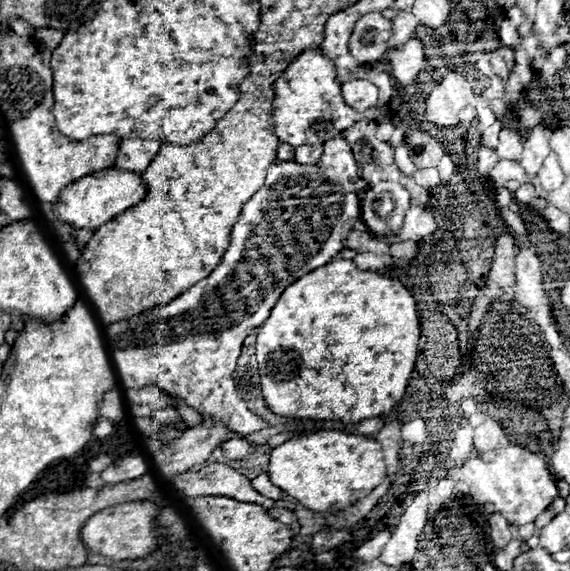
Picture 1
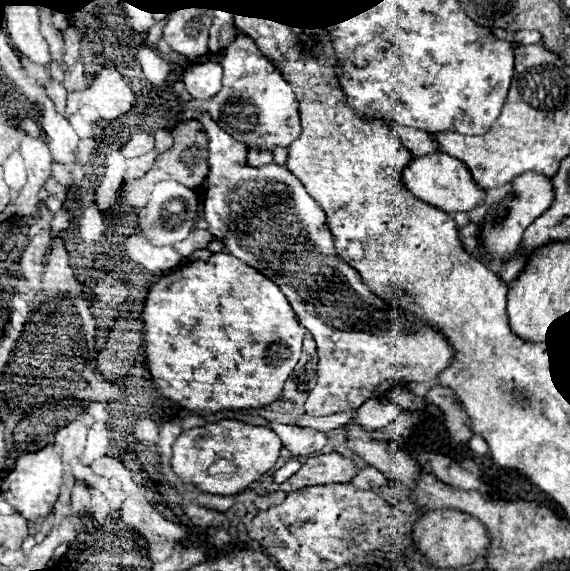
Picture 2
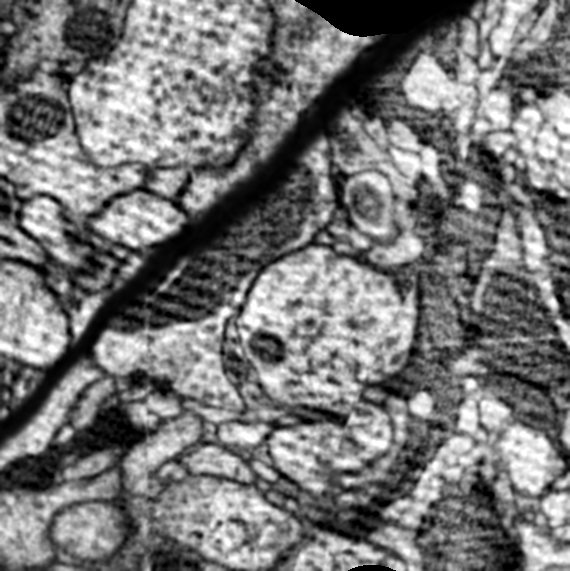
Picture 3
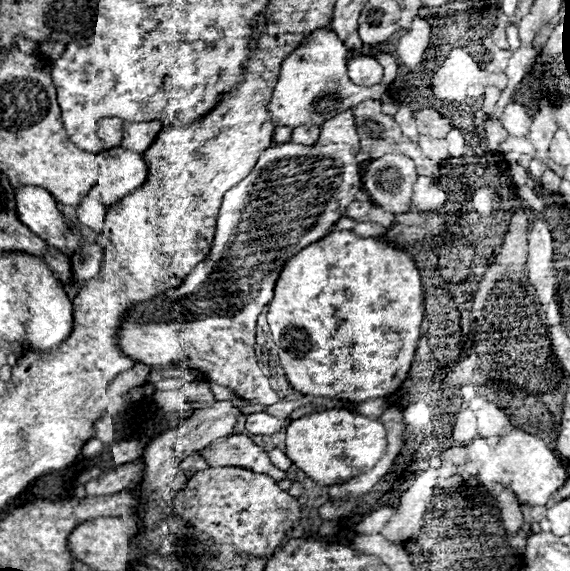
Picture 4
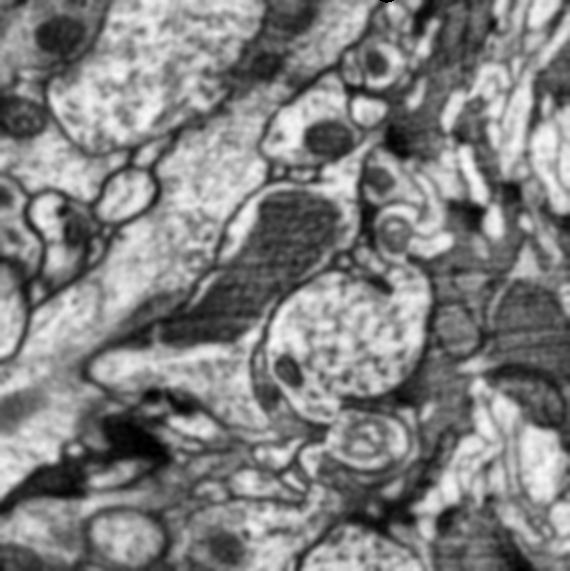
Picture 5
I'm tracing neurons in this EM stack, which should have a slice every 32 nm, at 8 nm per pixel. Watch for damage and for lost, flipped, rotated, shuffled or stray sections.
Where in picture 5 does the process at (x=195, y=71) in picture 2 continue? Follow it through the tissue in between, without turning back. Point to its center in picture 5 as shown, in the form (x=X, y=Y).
(x=369, y=111)

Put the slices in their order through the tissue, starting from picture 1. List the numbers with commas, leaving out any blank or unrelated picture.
1, 4, 3, 2, 5

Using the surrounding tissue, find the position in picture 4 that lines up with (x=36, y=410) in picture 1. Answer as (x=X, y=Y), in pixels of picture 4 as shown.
(x=33, y=423)

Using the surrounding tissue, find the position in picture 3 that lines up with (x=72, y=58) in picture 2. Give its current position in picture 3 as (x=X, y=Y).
(x=467, y=46)

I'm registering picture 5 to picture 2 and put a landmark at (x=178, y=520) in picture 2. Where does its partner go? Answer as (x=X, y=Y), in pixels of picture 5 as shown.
(x=410, y=497)

